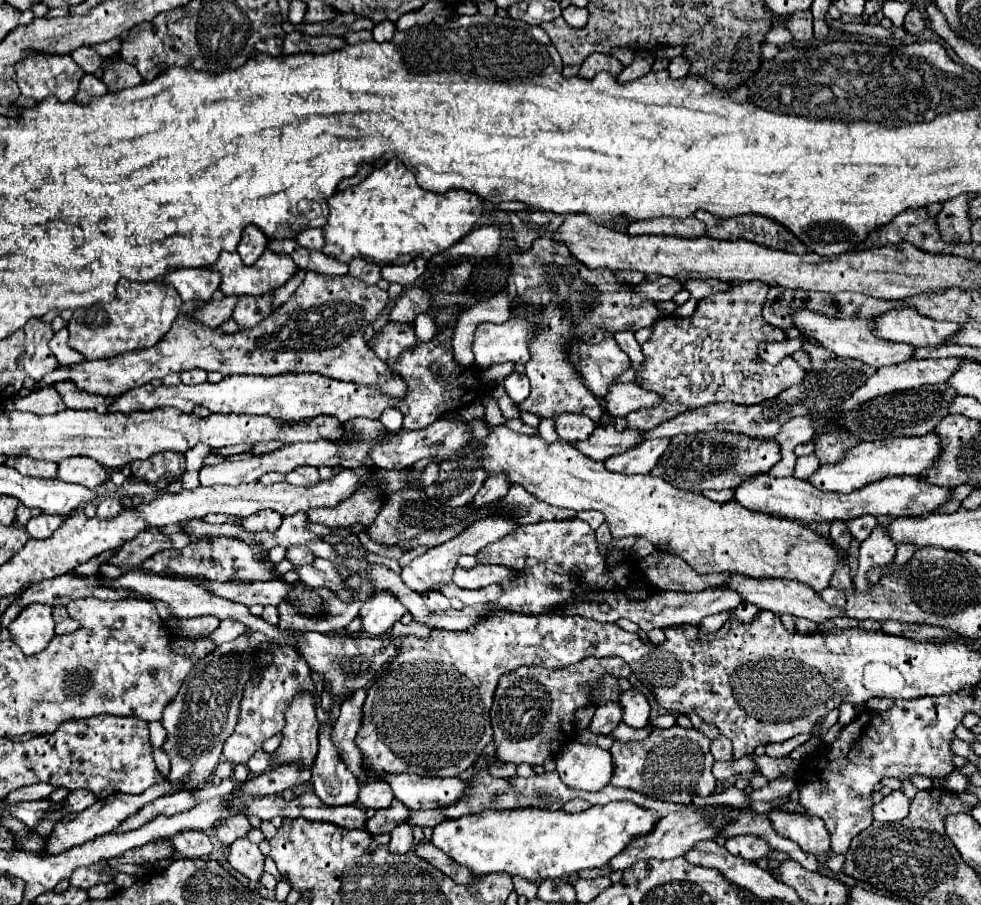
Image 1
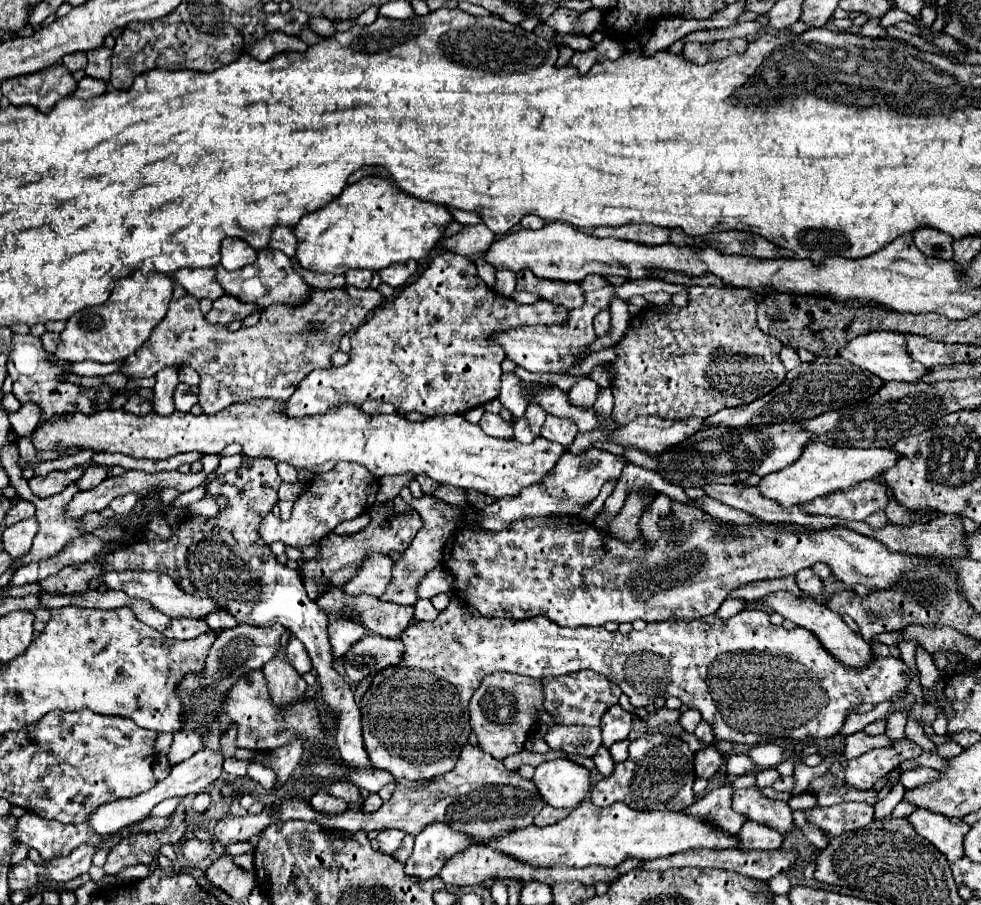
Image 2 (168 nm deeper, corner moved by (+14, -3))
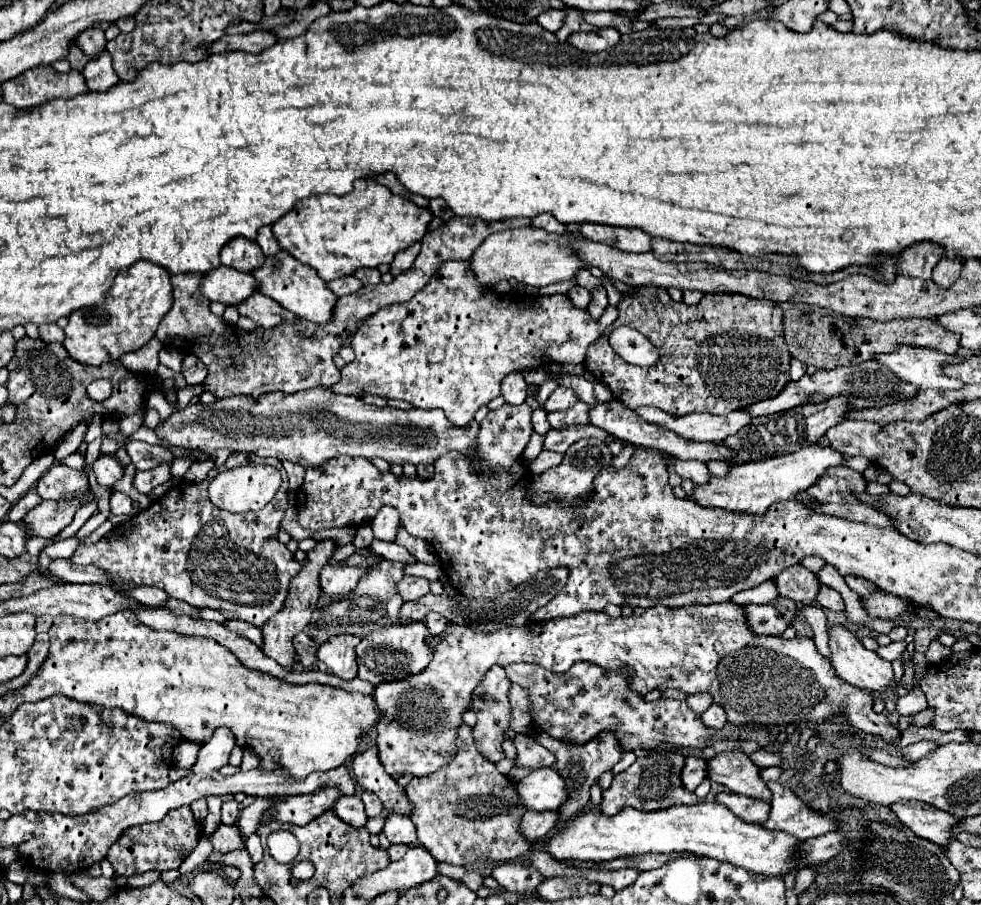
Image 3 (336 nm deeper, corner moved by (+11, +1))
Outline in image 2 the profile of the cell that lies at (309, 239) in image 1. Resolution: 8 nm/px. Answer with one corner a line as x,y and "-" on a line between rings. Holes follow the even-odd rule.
274,226
270,242
268,242
268,248
282,250
286,256
292,258
294,250
296,250
296,238
292,236
292,230
284,228
284,226

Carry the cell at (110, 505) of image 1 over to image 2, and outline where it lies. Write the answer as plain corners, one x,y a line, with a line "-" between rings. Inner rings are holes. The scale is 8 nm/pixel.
126,494
126,496
120,496
120,498
116,498
116,500
110,504
110,510
112,510
114,514
120,514
120,516
130,514
138,500
142,500
142,496
138,496
138,494

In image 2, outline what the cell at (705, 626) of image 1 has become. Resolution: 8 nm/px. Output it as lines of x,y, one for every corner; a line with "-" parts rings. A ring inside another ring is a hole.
728,598
728,600
724,600
724,604
720,606
720,612
716,612
716,616
732,618
738,610
742,610
746,606
748,606
748,602
744,598

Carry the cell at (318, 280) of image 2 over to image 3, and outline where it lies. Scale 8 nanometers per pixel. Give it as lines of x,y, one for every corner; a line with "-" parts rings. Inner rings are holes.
341,276
339,280
331,280
327,282
327,288
335,294
335,296
347,296
347,294
353,294
361,288
363,284
355,278
355,276

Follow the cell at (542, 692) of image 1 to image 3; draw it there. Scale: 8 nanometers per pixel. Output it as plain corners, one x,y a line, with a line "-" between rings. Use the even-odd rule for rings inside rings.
501,666
491,668
483,680
479,682
479,686
473,692
473,712
477,714
477,724
473,728
473,736
475,736
475,746
477,750
491,762
499,762
505,758
503,752
503,740
505,740
505,732
509,730
509,722
511,722
511,704
509,704
509,690
511,690
511,682
507,680
507,674

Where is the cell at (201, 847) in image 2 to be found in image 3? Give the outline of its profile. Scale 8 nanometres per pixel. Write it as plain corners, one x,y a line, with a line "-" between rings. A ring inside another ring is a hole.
219,824
219,828
209,836
209,840
213,844
213,850
221,852
221,854
227,854
227,852
231,852
235,848
241,848
241,836
239,836
237,826

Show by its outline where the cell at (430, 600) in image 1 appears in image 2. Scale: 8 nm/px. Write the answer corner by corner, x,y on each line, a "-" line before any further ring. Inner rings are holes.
418,600
418,602
414,604
414,608
416,608
414,616
416,616
416,620
420,620
420,622
430,622
430,620
434,620
434,618
438,616
438,610
432,606
430,600

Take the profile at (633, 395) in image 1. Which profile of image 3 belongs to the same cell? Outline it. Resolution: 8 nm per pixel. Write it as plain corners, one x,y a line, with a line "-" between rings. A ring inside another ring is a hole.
559,386
547,400
545,408
547,410
567,410
571,408
571,404
575,404
579,400
577,392
573,388
567,388
567,386

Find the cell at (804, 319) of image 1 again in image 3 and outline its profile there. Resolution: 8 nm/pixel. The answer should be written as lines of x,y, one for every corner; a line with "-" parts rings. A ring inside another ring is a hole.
899,344
895,352
875,356
875,362
889,368
899,380
907,380
907,384
915,384
917,388
963,388
961,380
953,380
941,372
943,364
961,362
961,358
935,352
933,348
907,348

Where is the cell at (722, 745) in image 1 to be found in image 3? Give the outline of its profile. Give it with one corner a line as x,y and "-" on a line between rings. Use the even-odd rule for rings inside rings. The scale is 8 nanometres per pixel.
711,704
703,714
701,714
701,720
707,728
723,728
727,724
727,718
725,718
725,710
719,706
719,704

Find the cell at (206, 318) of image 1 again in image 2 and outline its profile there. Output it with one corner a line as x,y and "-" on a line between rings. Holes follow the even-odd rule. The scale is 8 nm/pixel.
222,296
222,300
216,300
212,310
208,312
206,320
212,324
230,324
234,320
244,320
246,316
260,312
260,308
256,304
246,304
236,300
234,296

